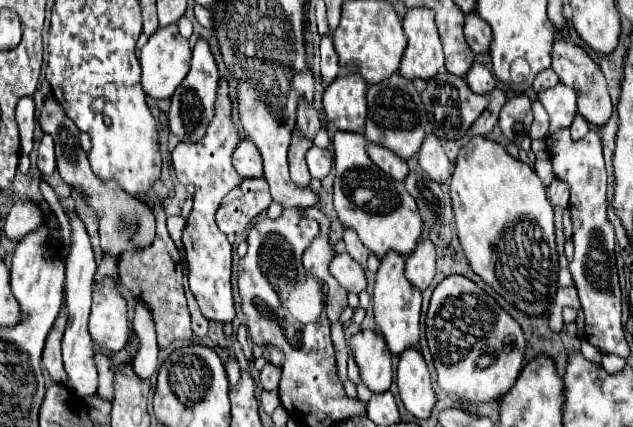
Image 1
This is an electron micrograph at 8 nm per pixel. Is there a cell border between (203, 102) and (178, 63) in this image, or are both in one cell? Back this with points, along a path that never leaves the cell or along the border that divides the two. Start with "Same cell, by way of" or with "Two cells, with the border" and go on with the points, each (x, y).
Two cells, with the border (170, 99), (189, 73), (192, 60), (191, 50)

